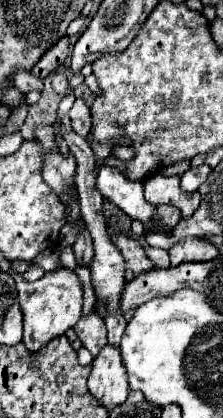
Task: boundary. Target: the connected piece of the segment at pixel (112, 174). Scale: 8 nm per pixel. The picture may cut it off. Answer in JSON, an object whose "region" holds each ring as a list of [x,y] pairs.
{"region":[[[100,164],[98,166],[98,178],[96,178],[96,190],[114,202],[120,210],[124,210],[130,218],[142,220],[146,232],[152,228],[154,220],[154,206],[150,206],[142,196],[142,184],[130,182],[120,170]]]}

